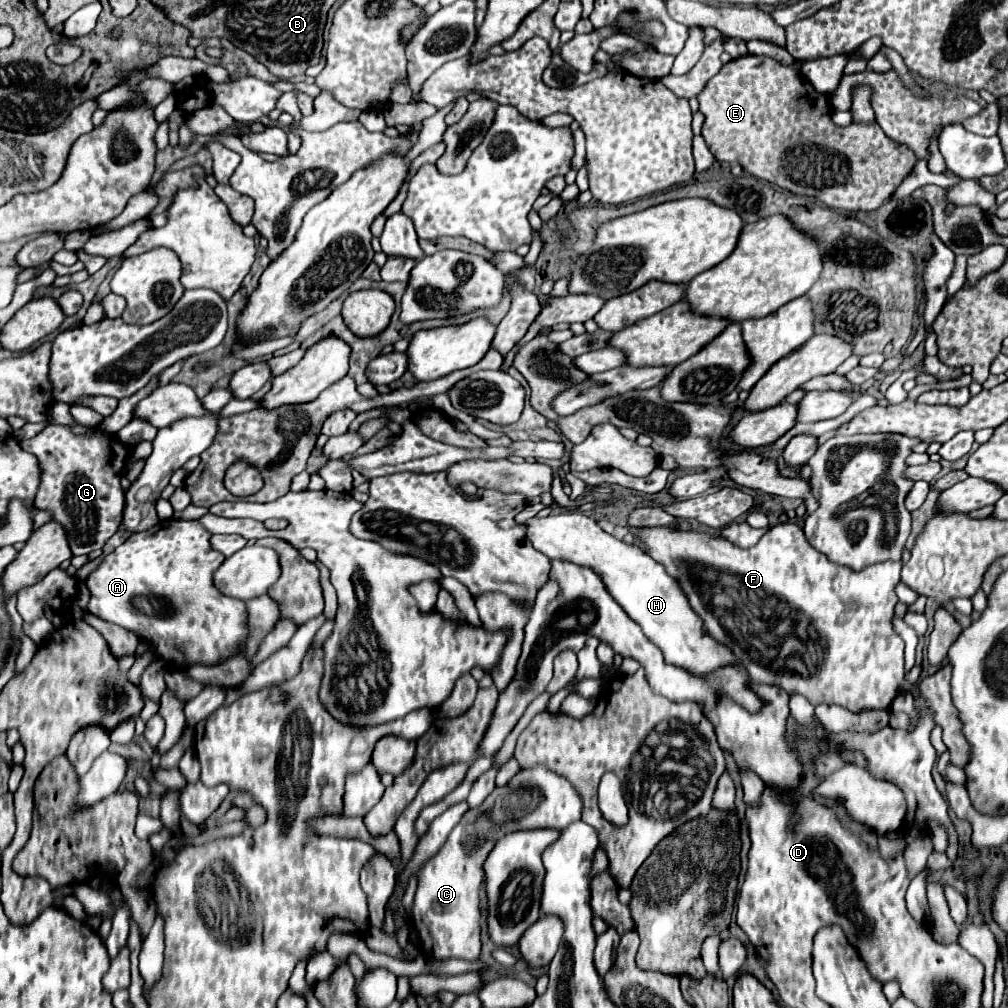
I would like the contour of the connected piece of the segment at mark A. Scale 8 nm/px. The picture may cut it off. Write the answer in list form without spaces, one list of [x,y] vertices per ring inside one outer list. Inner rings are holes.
[[[163,520],[151,530],[133,534],[111,554],[103,556],[101,564],[83,580],[89,590],[87,612],[97,618],[117,624],[129,632],[135,632],[143,642],[151,644],[153,652],[175,668],[189,664],[217,664],[219,660],[241,654],[241,646],[247,638],[245,602],[227,598],[213,586],[213,572],[221,566],[225,556],[215,552],[209,544],[211,534],[197,522]]]

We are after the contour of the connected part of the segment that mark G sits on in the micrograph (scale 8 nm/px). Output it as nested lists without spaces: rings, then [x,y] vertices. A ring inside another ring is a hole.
[[[49,424],[35,438],[23,440],[21,446],[35,454],[41,466],[41,484],[35,496],[37,508],[49,510],[51,516],[65,526],[75,556],[101,550],[123,520],[125,494],[119,480],[127,464],[125,458],[129,458],[131,452],[129,446],[115,436],[73,436],[69,428],[57,424]]]

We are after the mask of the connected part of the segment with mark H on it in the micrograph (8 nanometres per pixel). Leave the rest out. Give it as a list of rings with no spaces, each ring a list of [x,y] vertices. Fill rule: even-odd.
[[[579,512],[549,514],[543,518],[529,518],[523,522],[527,526],[527,538],[533,546],[543,552],[549,560],[565,560],[579,566],[587,566],[601,574],[613,600],[635,620],[645,636],[663,652],[667,664],[681,666],[693,674],[711,674],[723,666],[735,664],[733,652],[707,636],[703,620],[691,610],[685,594],[679,590],[675,580],[665,574],[665,568],[651,560],[641,548],[627,546],[625,542],[603,532],[597,522]]]

